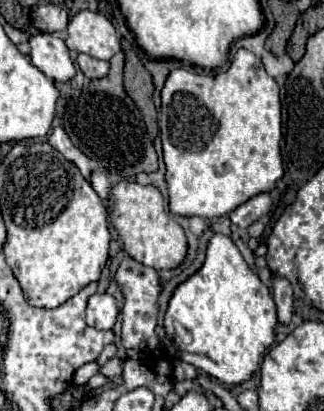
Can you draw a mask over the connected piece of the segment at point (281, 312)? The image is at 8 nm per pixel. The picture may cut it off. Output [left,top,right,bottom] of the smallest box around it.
[272,275,294,325]

